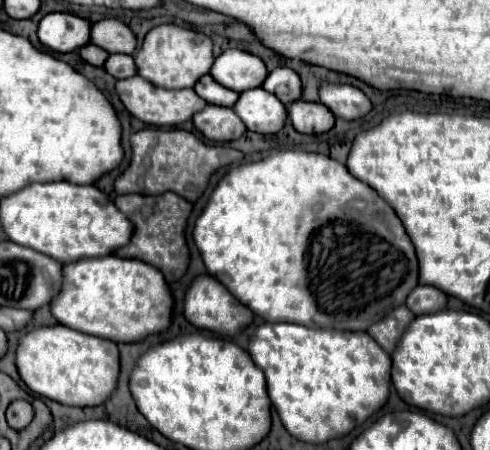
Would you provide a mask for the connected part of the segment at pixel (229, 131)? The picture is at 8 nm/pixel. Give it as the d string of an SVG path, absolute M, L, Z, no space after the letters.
M207 105L203 111L193 115L193 125L211 141L231 141L245 133L245 125L229 107Z

